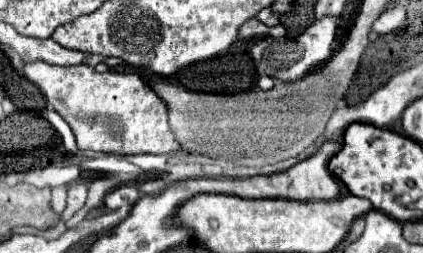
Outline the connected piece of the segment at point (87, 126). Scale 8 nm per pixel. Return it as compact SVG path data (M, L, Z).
M31 62L23 68L25 76L39 86L53 110L71 126L79 150L95 150L105 154L169 154L179 150L179 142L169 128L169 112L155 90L133 72L95 72L91 66L51 66L45 62Z

